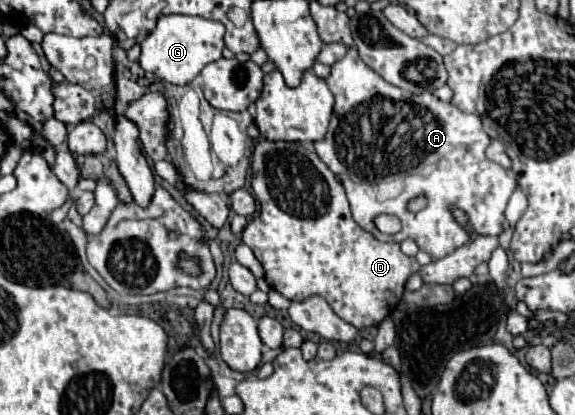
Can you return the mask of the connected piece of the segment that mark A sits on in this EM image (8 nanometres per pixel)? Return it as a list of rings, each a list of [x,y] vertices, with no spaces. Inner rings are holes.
[[[350,48],[348,54],[332,66],[332,72],[326,78],[326,82],[334,92],[334,118],[332,118],[332,124],[328,126],[326,136],[314,142],[314,148],[320,160],[342,180],[350,200],[352,216],[364,230],[372,232],[378,240],[384,240],[384,242],[402,242],[404,238],[412,238],[420,250],[440,260],[446,254],[470,242],[468,228],[460,226],[454,220],[456,208],[466,212],[468,226],[476,234],[498,236],[502,230],[510,226],[504,216],[504,210],[510,194],[516,190],[516,178],[512,170],[504,170],[484,156],[484,150],[490,144],[490,138],[482,130],[482,122],[476,114],[460,112],[456,106],[452,106],[450,102],[440,102],[430,92],[424,92],[418,96],[406,94],[404,90],[388,84],[370,66],[366,66],[358,56],[356,48]],[[416,177],[418,177],[418,184],[416,184],[418,190],[414,190],[416,186],[408,188],[408,182],[416,182]],[[418,194],[428,196],[428,206],[420,212],[408,212],[406,208],[408,200]],[[380,214],[398,216],[402,220],[402,230],[392,236],[382,234],[374,224],[374,218]]]

